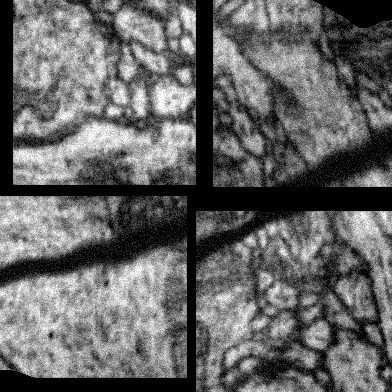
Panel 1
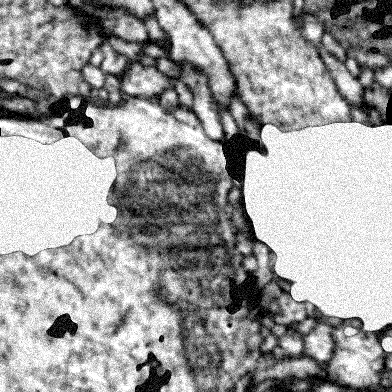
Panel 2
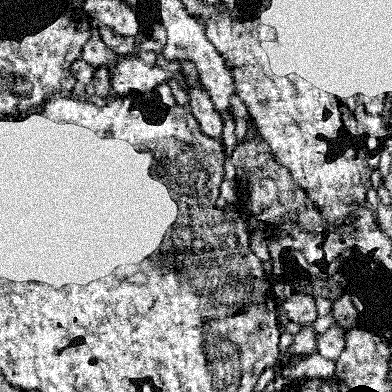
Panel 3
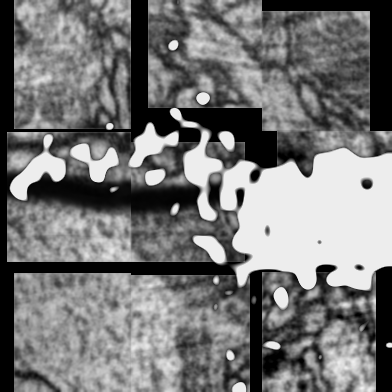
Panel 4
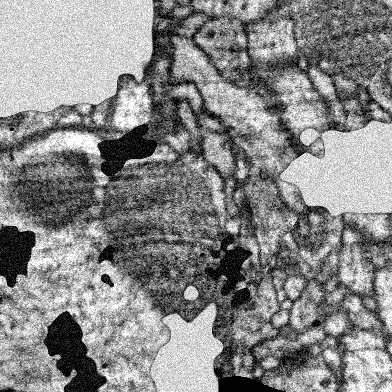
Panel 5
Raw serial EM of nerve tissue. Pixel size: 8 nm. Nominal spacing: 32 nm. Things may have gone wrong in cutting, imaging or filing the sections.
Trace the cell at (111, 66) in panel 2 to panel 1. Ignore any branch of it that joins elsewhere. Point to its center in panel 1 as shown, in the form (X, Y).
(129, 70)

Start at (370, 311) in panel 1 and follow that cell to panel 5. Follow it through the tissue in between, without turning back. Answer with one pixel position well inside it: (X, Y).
(356, 274)

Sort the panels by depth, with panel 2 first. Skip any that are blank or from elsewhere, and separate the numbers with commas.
2, 3, 1, 4, 5

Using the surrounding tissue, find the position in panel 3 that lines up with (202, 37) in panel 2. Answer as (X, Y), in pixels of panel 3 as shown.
(196, 34)

